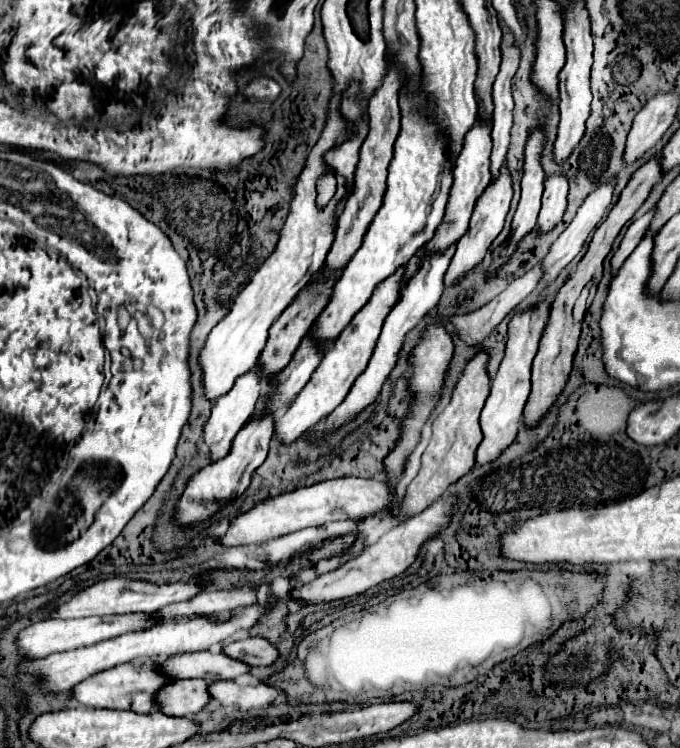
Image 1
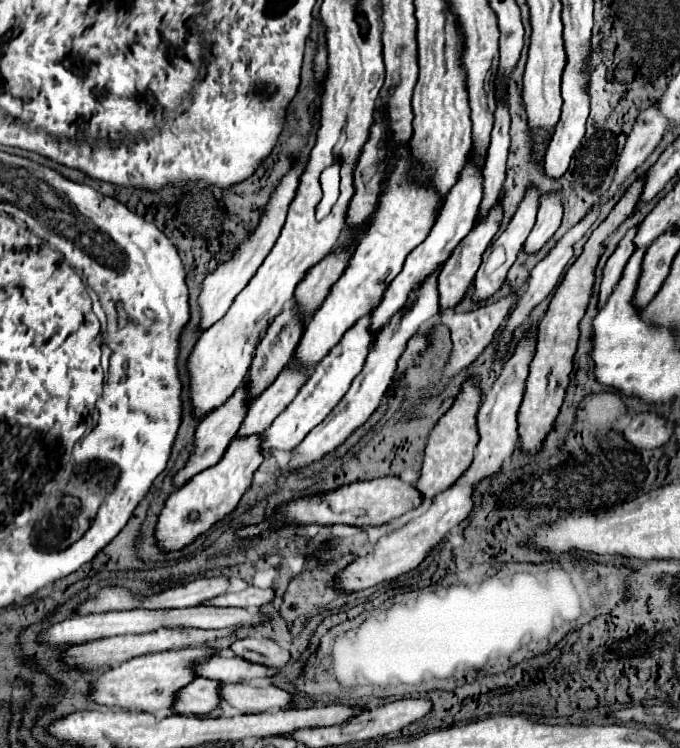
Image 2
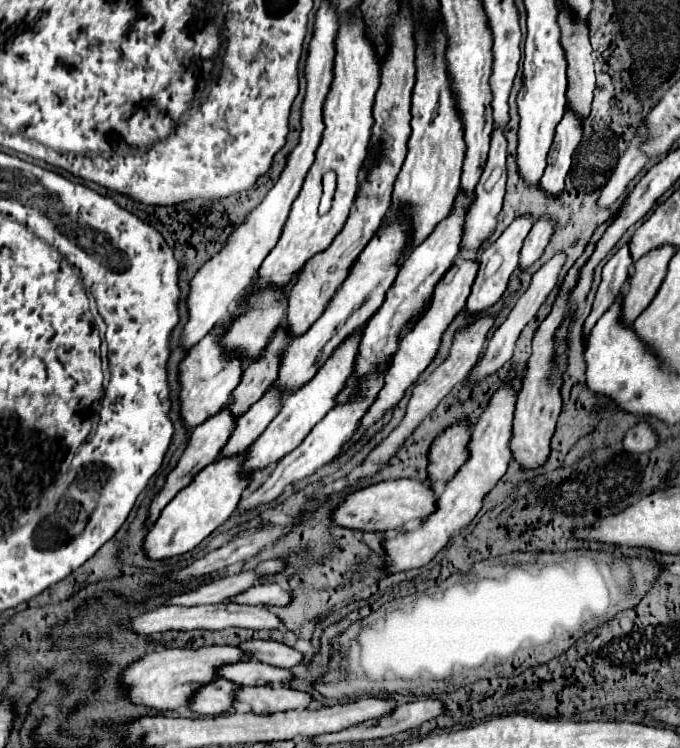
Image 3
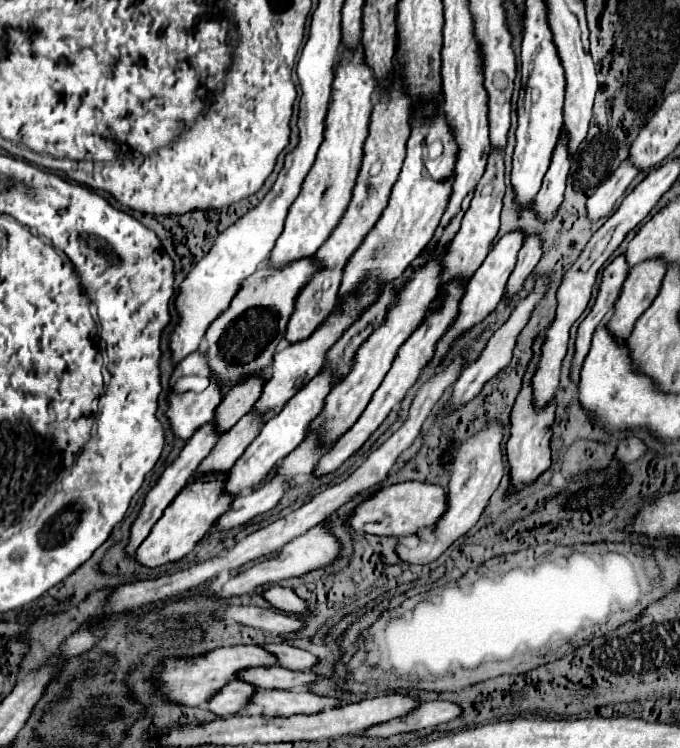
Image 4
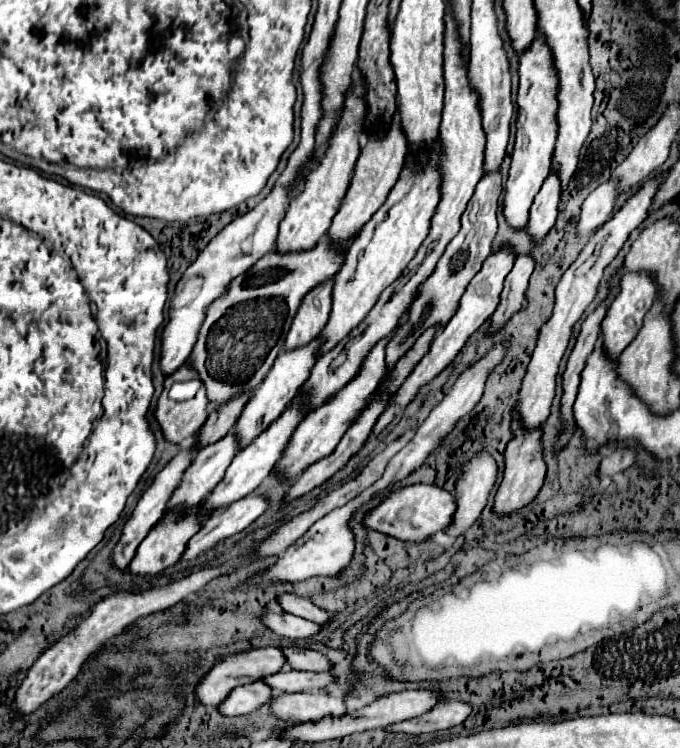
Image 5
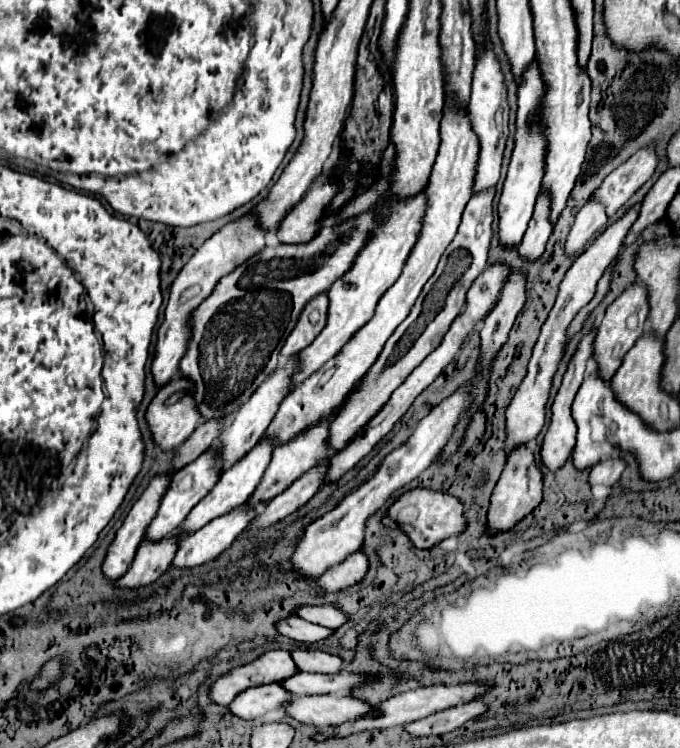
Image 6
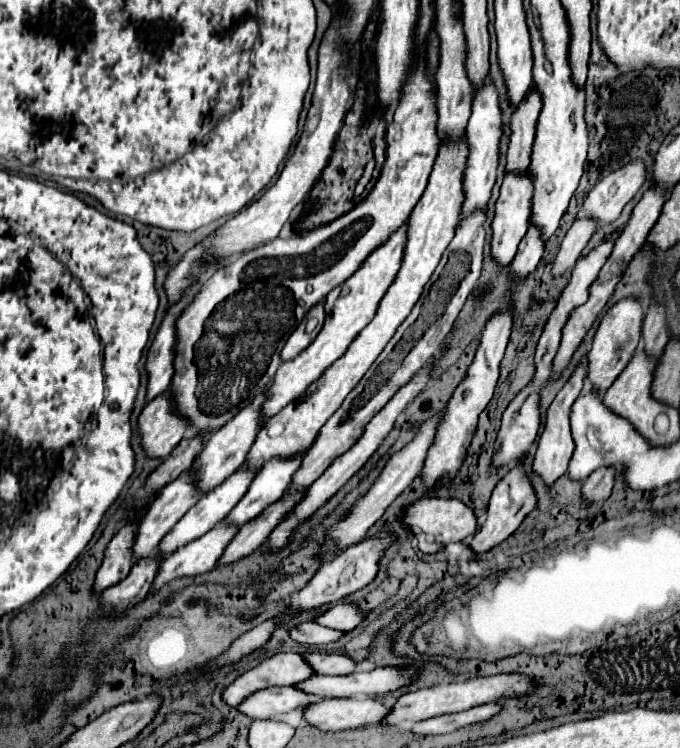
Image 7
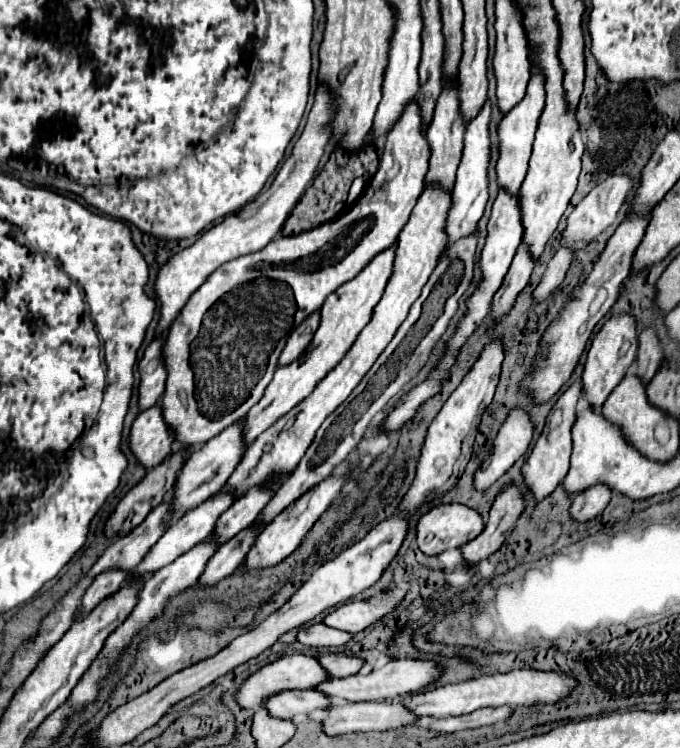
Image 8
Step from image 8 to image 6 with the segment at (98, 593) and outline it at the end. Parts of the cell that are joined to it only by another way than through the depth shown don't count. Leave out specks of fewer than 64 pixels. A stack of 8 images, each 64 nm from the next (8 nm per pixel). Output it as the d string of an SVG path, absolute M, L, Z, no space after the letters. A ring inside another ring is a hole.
M170 474L156 476L146 488L146 492L140 496L140 500L132 506L124 524L118 528L112 544L108 546L108 552L102 564L102 572L108 580L112 582L118 580L130 568L134 554L138 550L138 544L142 542L144 530L154 518L168 482L170 482Z

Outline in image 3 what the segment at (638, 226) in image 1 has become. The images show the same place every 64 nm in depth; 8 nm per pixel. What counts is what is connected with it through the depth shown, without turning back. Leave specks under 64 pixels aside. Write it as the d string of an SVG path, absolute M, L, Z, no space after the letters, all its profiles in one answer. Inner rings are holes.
M622 246L602 268L602 282L598 286L592 312L586 318L584 328L582 328L584 342L586 342L586 336L590 334L590 328L594 328L598 318L610 308L610 304L614 304L614 300L618 298L618 292L622 292L622 288L626 286L628 276L630 276L630 266L632 266L632 258L628 252L628 246Z

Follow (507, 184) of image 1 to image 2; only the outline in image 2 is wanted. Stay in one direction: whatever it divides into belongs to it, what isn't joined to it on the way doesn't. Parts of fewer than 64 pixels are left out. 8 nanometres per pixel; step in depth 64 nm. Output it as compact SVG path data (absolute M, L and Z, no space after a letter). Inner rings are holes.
M498 206L498 208L492 208L490 214L488 214L488 216L486 216L478 226L472 228L472 232L470 232L470 234L468 234L468 236L458 244L458 248L452 252L450 260L444 264L442 272L438 274L440 312L452 310L452 308L456 308L456 306L464 300L464 296L466 296L466 292L468 292L470 284L474 282L474 276L476 276L476 272L478 272L478 268L480 268L482 254L484 254L484 250L488 248L490 240L494 238L496 230L498 230L498 226L500 226L500 220L502 220L502 208L500 208L500 206Z

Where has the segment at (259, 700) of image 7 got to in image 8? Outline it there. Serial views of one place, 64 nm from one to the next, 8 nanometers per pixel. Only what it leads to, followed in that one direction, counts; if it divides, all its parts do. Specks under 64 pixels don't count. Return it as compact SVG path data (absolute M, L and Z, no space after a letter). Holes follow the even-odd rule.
M288 690L280 692L264 702L264 708L276 718L292 718L296 714L310 716L316 710L326 710L332 706L328 696L318 690Z

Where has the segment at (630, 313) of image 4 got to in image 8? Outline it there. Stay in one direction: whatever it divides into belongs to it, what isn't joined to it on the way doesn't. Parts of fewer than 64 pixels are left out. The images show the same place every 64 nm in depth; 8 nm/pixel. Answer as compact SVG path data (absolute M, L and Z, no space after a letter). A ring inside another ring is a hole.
M616 316L610 318L602 330L594 336L592 346L588 350L588 360L584 366L584 374L582 374L582 390L584 396L588 400L588 404L592 408L602 410L602 404L606 402L606 396L610 396L610 392L614 390L614 386L618 386L622 382L622 378L626 376L626 372L632 368L634 360L636 360L636 350L638 350L638 334L636 334L636 324L632 316Z

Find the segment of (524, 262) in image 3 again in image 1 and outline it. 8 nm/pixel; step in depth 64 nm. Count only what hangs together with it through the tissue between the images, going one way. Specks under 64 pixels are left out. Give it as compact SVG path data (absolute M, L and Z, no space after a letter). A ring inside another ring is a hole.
M550 176L544 182L544 196L542 196L542 208L536 224L536 234L542 236L550 232L564 216L566 212L566 194L568 194L568 182L564 176Z

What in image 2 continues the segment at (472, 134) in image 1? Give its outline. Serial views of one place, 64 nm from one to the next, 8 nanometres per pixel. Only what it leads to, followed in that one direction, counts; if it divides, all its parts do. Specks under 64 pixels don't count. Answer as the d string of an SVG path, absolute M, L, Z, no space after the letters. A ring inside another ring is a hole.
M468 160L464 170L460 172L458 184L448 192L444 206L440 210L440 216L436 218L434 228L430 230L430 236L418 248L414 248L414 252L410 252L402 272L390 282L380 306L372 312L372 320L370 320L372 346L374 346L374 340L378 338L378 332L382 332L384 324L390 324L390 316L398 314L400 308L406 308L410 292L414 292L414 288L422 286L422 280L426 280L426 276L430 276L430 272L436 272L438 268L442 268L446 264L446 260L450 258L450 252L454 252L454 248L462 242L462 238L472 230L480 200L482 200L482 172L478 168L474 168L472 162Z

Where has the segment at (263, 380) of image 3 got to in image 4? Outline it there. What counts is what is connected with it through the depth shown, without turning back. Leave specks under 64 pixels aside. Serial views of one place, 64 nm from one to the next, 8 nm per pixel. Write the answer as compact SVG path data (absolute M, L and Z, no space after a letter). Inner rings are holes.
M250 376L248 380L230 388L222 404L216 408L216 414L212 420L216 432L218 434L228 432L242 416L246 416L246 412L250 412L250 408L258 400L260 392L262 392L262 380L256 376Z

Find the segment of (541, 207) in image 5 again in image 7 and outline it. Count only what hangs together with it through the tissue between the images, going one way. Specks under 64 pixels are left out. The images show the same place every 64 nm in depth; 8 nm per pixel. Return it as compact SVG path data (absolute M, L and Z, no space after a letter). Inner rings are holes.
M530 226L526 236L522 238L518 252L514 256L514 262L510 266L510 280L514 284L518 284L528 276L528 272L534 272L540 262L542 252L544 252L544 242L540 238L540 232L534 226Z

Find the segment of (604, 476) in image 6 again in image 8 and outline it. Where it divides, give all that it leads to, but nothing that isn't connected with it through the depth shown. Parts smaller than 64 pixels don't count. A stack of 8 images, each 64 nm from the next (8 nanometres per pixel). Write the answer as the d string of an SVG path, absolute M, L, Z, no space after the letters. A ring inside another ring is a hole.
M592 486L584 492L580 492L574 500L572 500L572 506L570 506L570 516L576 520L576 522L592 522L594 518L598 518L604 508L608 506L610 502L610 488L608 486Z

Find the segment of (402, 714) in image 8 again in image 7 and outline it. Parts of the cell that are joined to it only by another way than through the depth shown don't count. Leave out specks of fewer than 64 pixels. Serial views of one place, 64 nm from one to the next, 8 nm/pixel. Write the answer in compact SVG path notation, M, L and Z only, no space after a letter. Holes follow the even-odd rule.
M324 698L304 710L304 718L322 732L378 726L388 714L390 706L372 698Z

